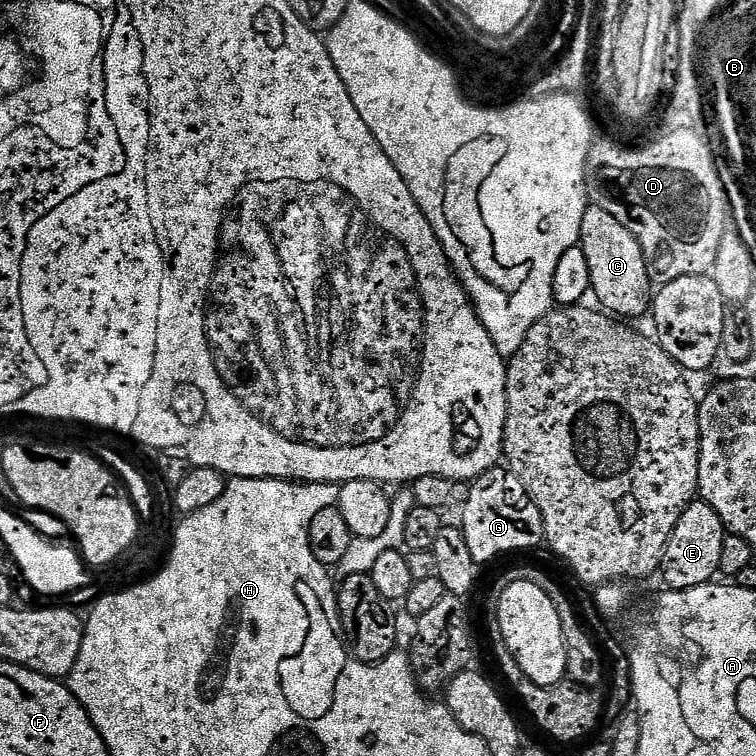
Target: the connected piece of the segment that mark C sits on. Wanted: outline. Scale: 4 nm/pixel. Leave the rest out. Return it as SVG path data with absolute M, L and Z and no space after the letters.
M589 206L586 214L582 214L578 247L586 254L586 262L590 265L591 295L596 296L595 303L605 313L616 318L649 315L654 299L654 285L648 277L642 246L638 246L638 238L634 238L634 234L630 234L630 230L626 230L626 226L614 218L614 214Z

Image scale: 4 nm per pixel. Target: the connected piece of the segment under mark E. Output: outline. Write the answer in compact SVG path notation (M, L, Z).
M699 498L688 505L688 509L678 518L678 526L668 539L668 545L664 551L662 561L662 577L672 590L697 588L709 583L712 575L720 572L720 559L722 558L722 546L726 529L722 518L713 510L706 501Z

